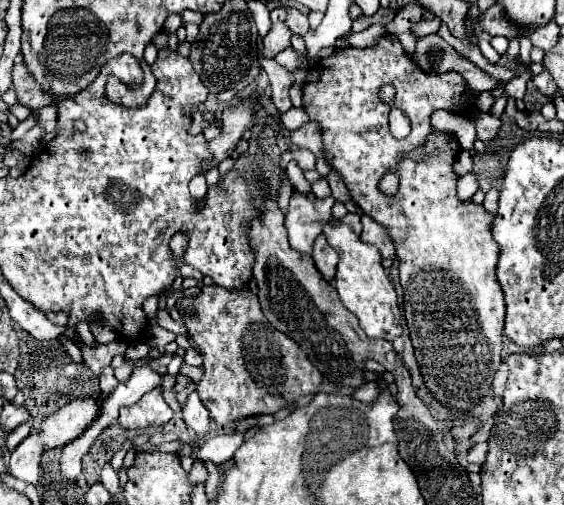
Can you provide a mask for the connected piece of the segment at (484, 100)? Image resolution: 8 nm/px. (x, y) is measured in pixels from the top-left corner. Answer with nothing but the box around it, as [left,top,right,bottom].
[475,90,493,112]

